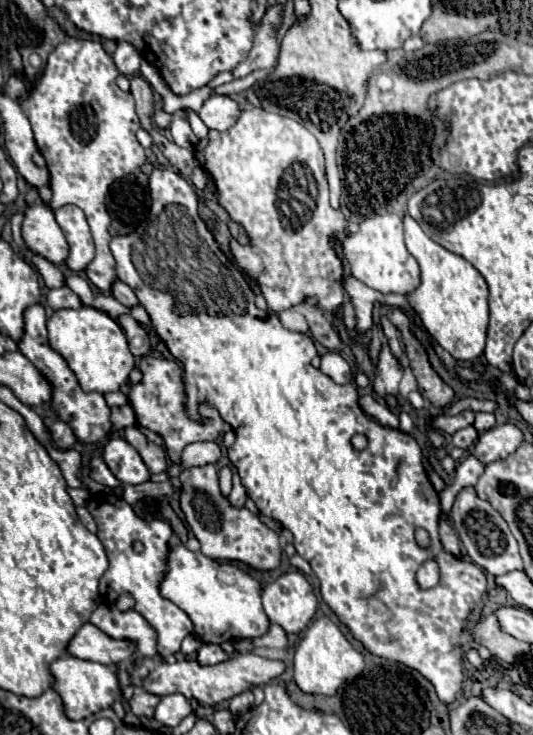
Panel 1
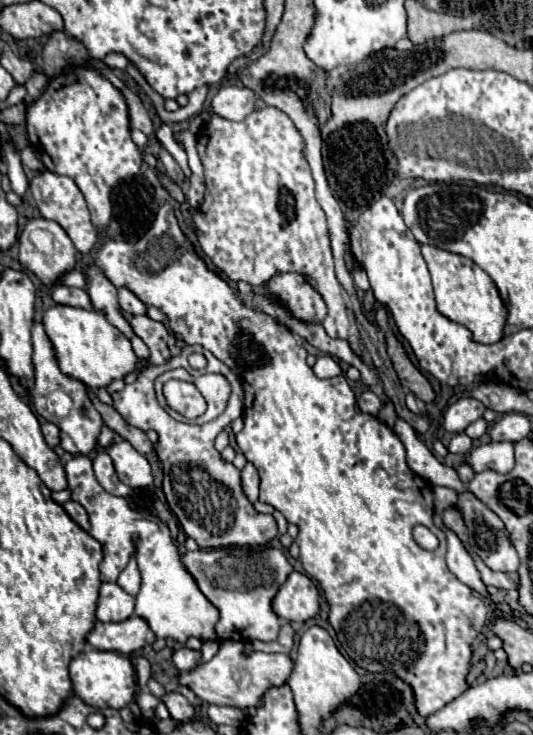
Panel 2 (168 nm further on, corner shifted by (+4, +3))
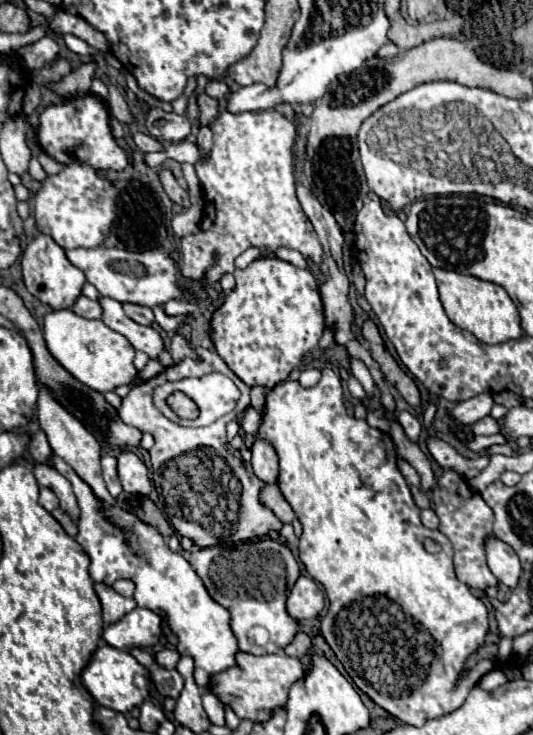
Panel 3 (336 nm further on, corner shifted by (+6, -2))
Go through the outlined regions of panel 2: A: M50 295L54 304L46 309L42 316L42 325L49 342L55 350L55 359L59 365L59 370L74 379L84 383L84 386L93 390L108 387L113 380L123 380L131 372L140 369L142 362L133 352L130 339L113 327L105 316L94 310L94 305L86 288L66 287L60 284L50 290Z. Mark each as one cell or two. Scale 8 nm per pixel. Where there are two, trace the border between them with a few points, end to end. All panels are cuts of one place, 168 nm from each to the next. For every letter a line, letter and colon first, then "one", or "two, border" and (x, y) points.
A: two, border (54, 304), (68, 304), (93, 310)

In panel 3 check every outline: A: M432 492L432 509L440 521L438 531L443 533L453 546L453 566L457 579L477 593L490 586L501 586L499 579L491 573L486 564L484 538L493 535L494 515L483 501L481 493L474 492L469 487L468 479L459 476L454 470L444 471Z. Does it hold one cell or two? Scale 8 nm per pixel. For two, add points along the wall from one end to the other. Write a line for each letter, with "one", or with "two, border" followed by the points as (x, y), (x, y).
A: one

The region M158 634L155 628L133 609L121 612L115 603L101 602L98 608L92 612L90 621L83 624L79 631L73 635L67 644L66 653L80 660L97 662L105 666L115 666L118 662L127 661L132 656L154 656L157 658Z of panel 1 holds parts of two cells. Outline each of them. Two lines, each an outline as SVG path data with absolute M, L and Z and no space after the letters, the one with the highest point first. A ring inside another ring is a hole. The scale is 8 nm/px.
M101 602L90 616L91 624L103 630L115 640L129 640L136 645L135 656L154 656L157 658L158 634L155 628L133 609L121 612L115 603Z
M87 622L79 628L67 644L66 653L80 660L115 666L135 656L135 643L129 640L115 640L103 630Z

